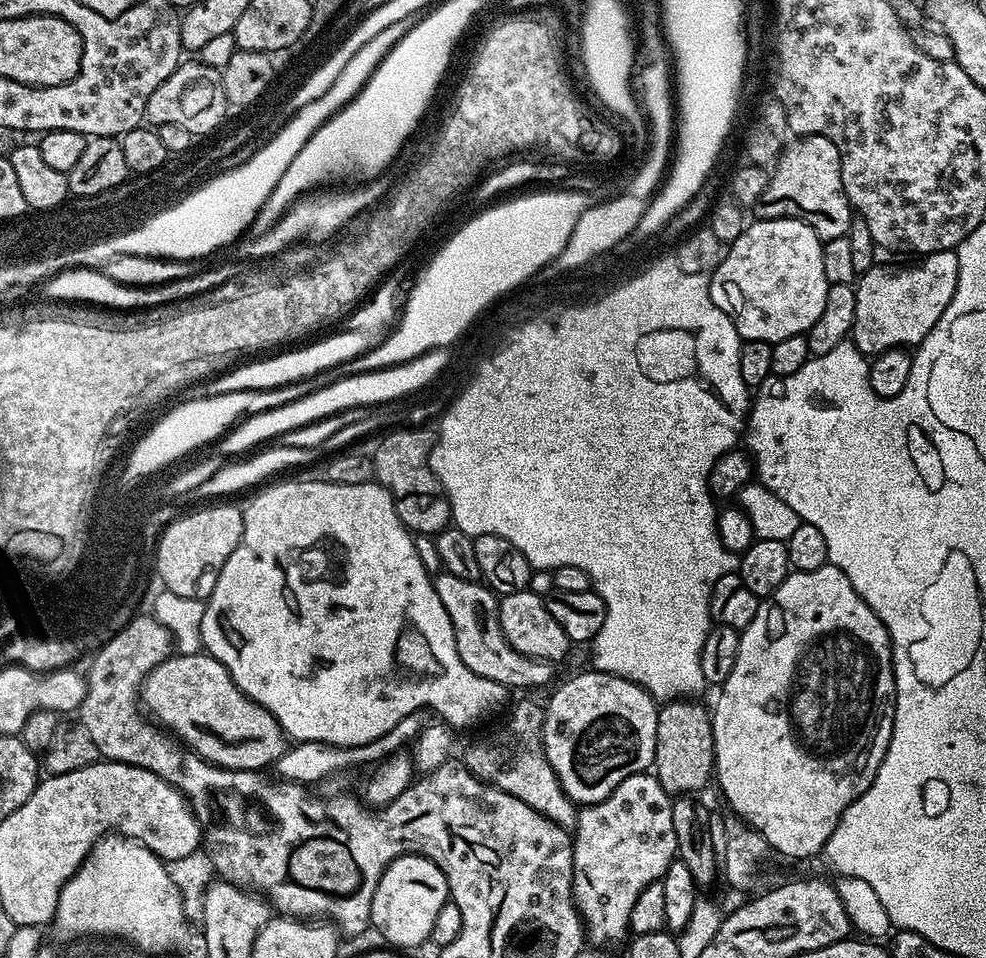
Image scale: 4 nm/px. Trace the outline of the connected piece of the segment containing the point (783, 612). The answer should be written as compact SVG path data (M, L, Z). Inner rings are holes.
M827 563L824 567L809 572L789 571L782 586L778 586L778 590L774 590L771 596L761 599L758 614L754 614L754 622L750 622L750 626L740 632L734 670L730 670L730 678L719 685L718 692L720 697L716 700L716 709L712 708L710 715L715 756L714 780L715 783L720 783L721 794L728 799L729 806L748 823L745 825L763 836L773 853L781 852L792 860L804 860L807 856L823 853L840 816L874 782L878 766L890 746L896 713L896 679L892 669L892 643L886 626L878 618L878 614L870 610L858 590L850 586L850 578L846 578L840 568Z

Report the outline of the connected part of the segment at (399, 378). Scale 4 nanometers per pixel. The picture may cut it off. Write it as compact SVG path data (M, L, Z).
M385 367L373 372L351 373L340 380L332 380L328 383L329 385L321 385L318 391L311 392L292 403L286 403L280 407L245 417L244 420L235 425L235 428L229 433L228 439L230 438L231 442L240 448L244 447L245 444L261 445L265 441L275 438L278 432L283 431L283 429L305 425L313 417L343 407L344 404L363 403L367 399L384 399L384 396L396 395L396 392L402 392L404 388L412 388L412 384L416 384L414 372L420 372L420 368L393 369Z

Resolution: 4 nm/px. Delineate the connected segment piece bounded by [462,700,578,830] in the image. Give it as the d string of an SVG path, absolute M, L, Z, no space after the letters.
M520 700L511 705L512 713L505 724L493 732L480 736L462 755L462 762L483 783L501 788L506 794L526 802L534 810L550 818L565 830L575 829L578 815L577 805L562 790L554 770L544 753L542 733L544 730L544 708L532 700Z

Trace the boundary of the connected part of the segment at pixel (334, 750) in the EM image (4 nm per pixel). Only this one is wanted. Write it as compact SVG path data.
M412 712L402 722L392 726L381 738L376 738L370 743L359 744L354 747L338 747L335 744L322 743L320 740L306 740L295 743L289 747L283 755L279 757L274 765L274 770L281 775L281 779L293 783L302 783L306 786L310 782L318 782L340 770L354 768L356 766L369 766L379 763L381 760L389 758L399 753L406 744L411 745L417 736L423 731L423 713Z

